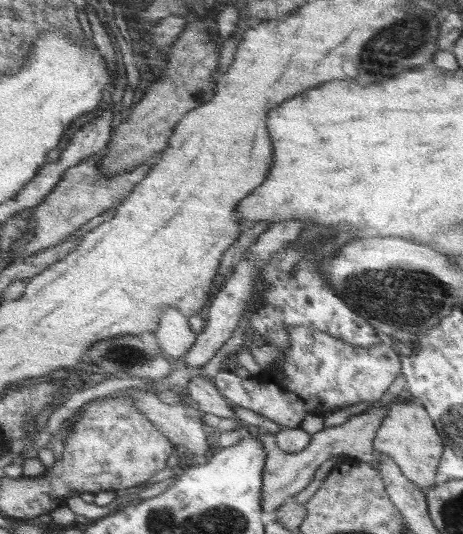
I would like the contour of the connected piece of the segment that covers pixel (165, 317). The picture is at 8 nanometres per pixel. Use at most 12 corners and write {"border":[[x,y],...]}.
{"border":[[164,306],[155,338],[179,363],[197,342],[188,319]]}

